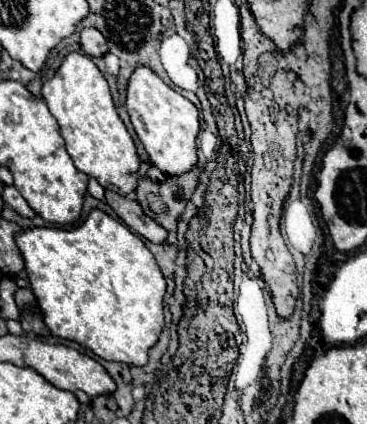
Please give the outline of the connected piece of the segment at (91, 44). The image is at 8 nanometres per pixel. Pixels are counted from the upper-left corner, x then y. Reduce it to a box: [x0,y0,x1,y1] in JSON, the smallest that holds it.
[81,28,107,56]

